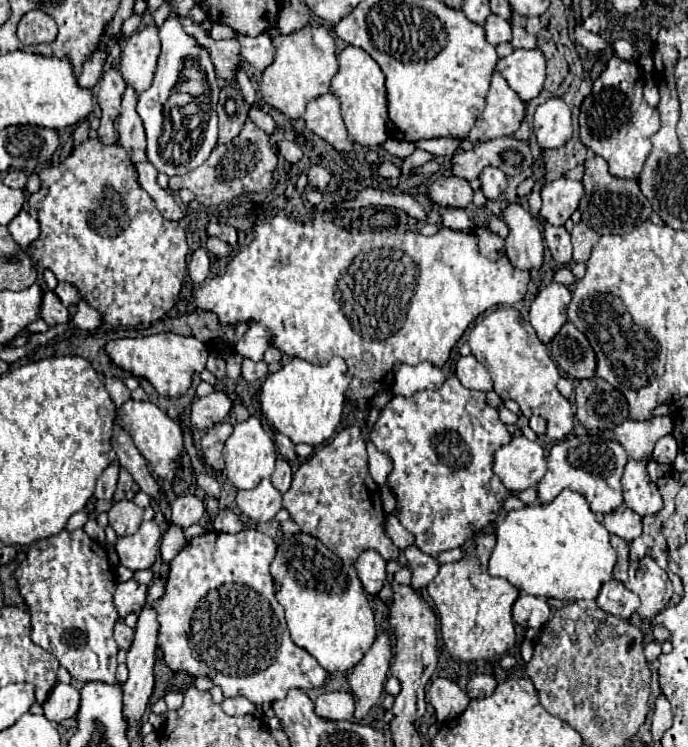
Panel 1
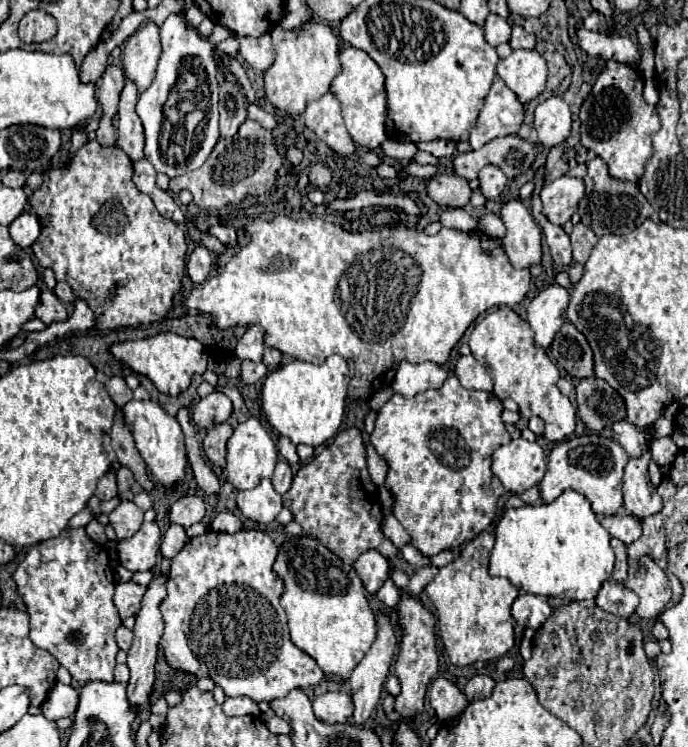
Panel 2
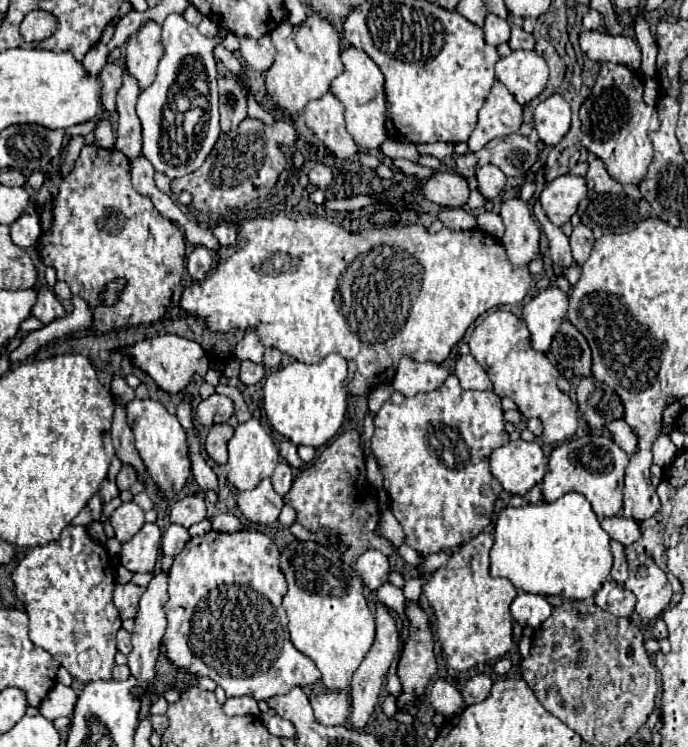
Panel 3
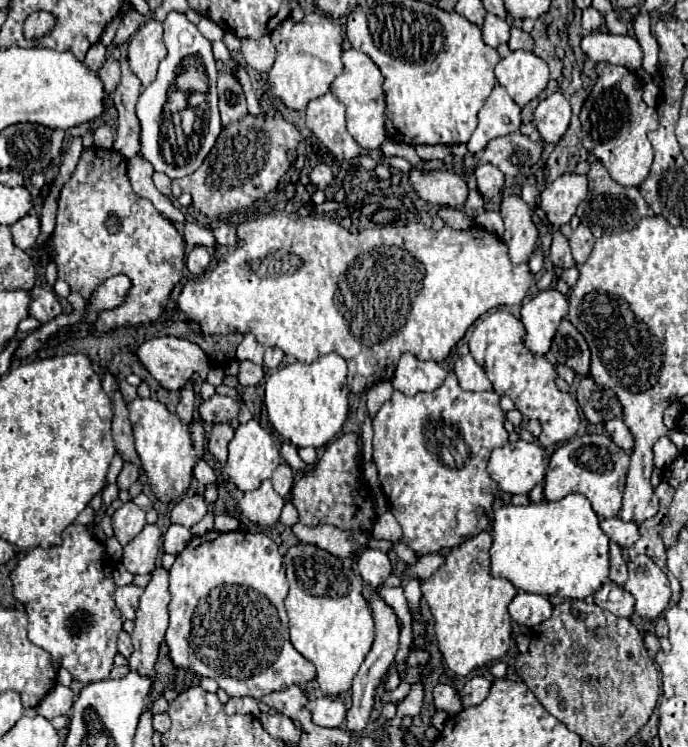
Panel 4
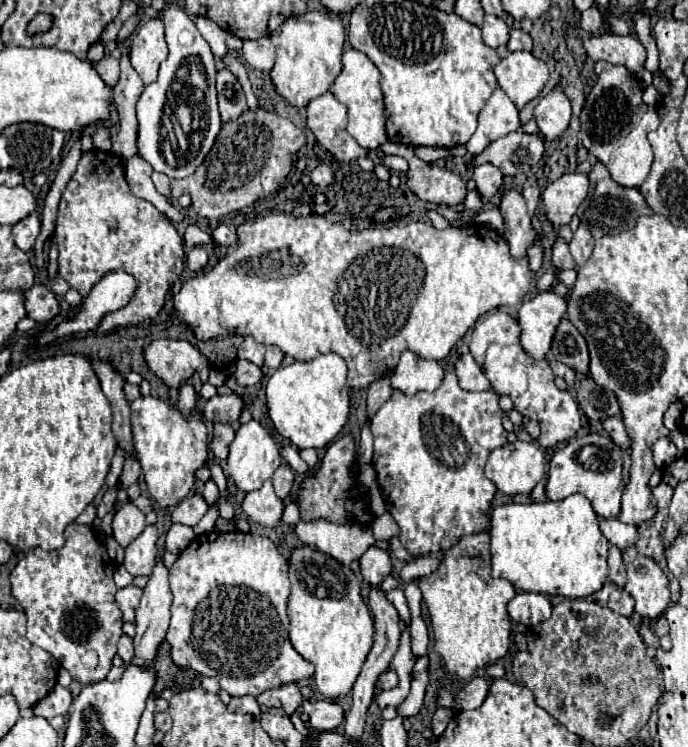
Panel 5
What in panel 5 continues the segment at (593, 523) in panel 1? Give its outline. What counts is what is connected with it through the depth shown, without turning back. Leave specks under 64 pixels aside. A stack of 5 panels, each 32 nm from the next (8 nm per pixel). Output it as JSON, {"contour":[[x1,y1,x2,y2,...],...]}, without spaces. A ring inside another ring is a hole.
{"contour":[[582,494,558,502,502,504,492,510,492,576,506,578,516,590,586,598,602,588,608,578,608,540,598,528,596,512]]}

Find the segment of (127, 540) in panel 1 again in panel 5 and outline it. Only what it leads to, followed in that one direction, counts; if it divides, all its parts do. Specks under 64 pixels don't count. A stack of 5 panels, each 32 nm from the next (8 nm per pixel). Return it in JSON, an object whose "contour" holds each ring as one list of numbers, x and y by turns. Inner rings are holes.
{"contour":[[146,526,144,532,126,546,124,550,124,566,132,576,150,576,156,564,156,542,158,530,156,526]]}

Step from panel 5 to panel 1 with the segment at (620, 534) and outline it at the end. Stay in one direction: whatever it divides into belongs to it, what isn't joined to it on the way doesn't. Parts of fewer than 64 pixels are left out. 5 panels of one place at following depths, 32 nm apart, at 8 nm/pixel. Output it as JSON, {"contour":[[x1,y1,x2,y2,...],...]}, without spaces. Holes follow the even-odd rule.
{"contour":[[620,506,616,512,604,514,602,524,610,534,616,534,626,542,632,542,642,534,642,516,624,506]]}

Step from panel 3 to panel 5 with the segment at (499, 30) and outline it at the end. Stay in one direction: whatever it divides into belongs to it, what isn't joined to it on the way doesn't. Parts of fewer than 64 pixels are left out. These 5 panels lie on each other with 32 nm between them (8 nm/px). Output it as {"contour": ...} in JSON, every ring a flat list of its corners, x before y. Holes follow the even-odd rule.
{"contour":[[486,14,484,16,484,26,482,26,482,38,484,38,484,44,490,46,490,48,498,48,500,44,506,44,508,42,508,26,502,18,498,16,492,16,492,14]]}

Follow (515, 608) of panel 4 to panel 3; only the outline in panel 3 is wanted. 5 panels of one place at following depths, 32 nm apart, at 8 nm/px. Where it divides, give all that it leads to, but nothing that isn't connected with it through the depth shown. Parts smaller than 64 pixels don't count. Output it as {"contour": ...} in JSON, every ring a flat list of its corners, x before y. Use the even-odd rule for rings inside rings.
{"contour":[[518,592,510,610,512,610,512,618,520,626,530,626,530,628,538,628,552,614,552,606,544,596,528,594,528,592]]}

